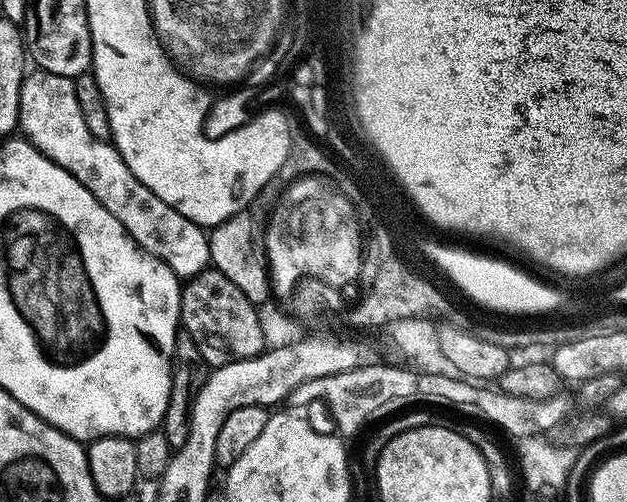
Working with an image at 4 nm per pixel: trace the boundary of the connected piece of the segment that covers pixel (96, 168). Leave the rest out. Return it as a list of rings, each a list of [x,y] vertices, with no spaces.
[[[44,72],[30,73],[21,84],[19,126],[22,131],[25,129],[24,137],[33,143],[36,150],[41,151],[46,158],[50,158],[55,165],[61,166],[75,180],[79,180],[79,184],[83,184],[83,188],[87,188],[87,192],[91,192],[91,196],[95,196],[95,200],[99,200],[99,204],[103,204],[103,208],[107,208],[107,212],[111,212],[111,216],[115,216],[115,220],[119,220],[119,224],[123,224],[125,230],[145,250],[163,259],[178,279],[188,280],[210,265],[209,239],[206,231],[196,222],[187,220],[187,216],[183,216],[163,200],[159,200],[159,196],[155,196],[155,192],[151,192],[134,176],[131,168],[127,168],[121,153],[112,141],[97,138],[93,134],[91,128],[87,126],[87,120],[83,120],[83,112],[79,112],[79,100],[75,100],[72,78]]]

